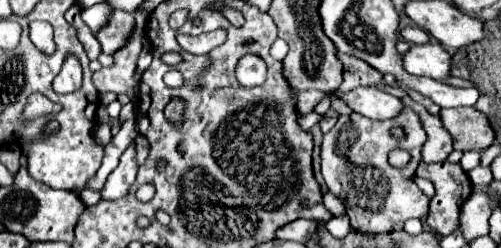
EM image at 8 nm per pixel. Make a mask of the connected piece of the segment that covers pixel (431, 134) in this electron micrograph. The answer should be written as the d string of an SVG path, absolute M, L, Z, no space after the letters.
M408 96L402 102L404 102L404 106L412 108L418 114L418 118L420 118L424 130L426 130L428 138L422 146L422 162L428 162L428 164L430 162L444 162L448 158L448 154L452 152L452 136L444 130L440 116L428 114L424 106L416 104Z

